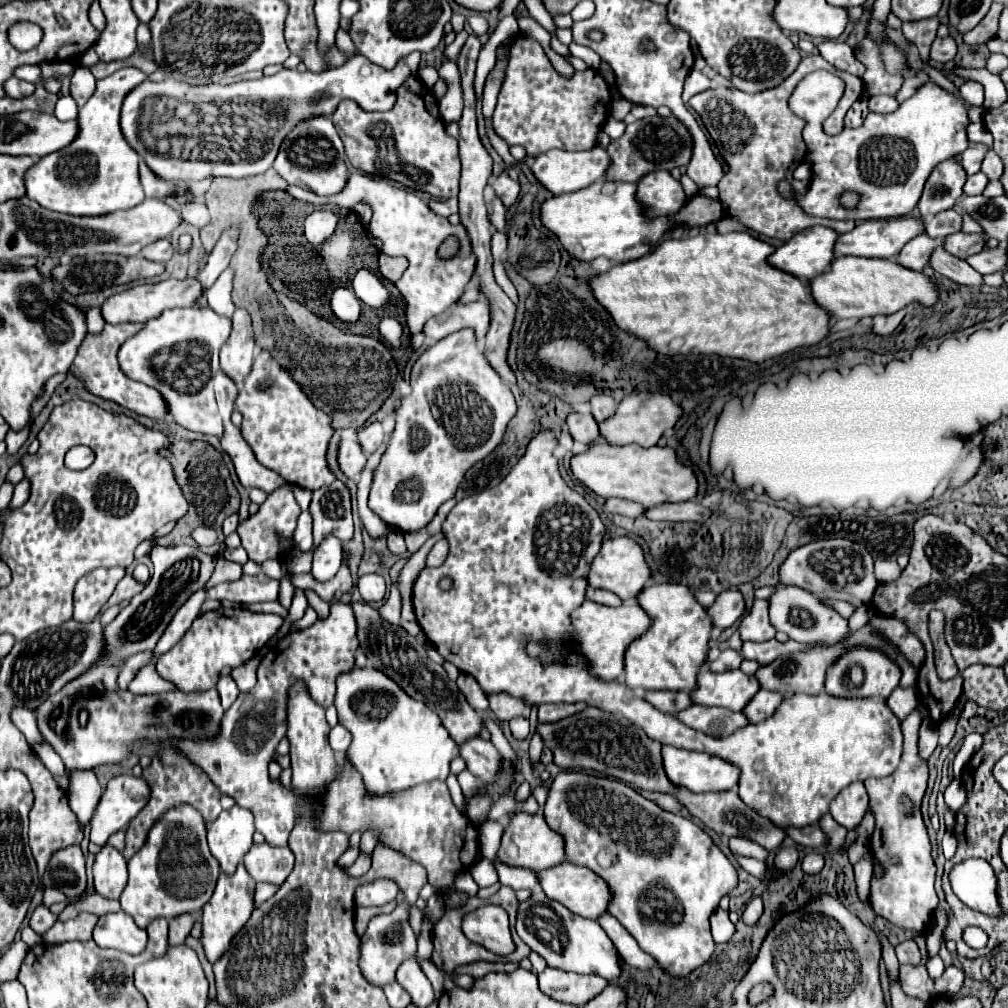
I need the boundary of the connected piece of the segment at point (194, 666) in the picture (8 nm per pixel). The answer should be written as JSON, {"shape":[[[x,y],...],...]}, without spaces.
{"shape":[[[217,608],[197,616],[185,636],[157,662],[157,672],[169,682],[175,682],[181,692],[203,692],[215,686],[219,670],[239,666],[251,660],[271,636],[279,632],[283,618],[277,614],[257,614],[247,608]]]}

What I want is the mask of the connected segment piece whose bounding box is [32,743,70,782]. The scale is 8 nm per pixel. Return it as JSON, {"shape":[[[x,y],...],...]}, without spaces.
{"shape":[[[34,744],[32,749],[53,775],[65,776],[70,782],[69,772],[62,759],[49,744]]]}

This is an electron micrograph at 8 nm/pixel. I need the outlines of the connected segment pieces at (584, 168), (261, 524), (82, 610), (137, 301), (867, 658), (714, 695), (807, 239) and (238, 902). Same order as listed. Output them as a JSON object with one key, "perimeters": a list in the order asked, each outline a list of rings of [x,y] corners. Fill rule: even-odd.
{"perimeters":[[[[595,146],[593,150],[587,150],[587,152],[549,150],[549,152],[541,154],[541,156],[537,156],[537,160],[531,164],[531,172],[539,180],[539,184],[545,186],[551,194],[565,194],[565,192],[581,190],[581,188],[593,184],[595,180],[603,178],[607,166],[609,166],[607,152],[603,148],[599,148],[599,146]]],[[[285,484],[285,488],[277,488],[277,492],[271,492],[267,500],[259,506],[259,512],[255,516],[249,516],[245,522],[239,524],[237,532],[241,536],[241,544],[249,554],[249,560],[255,560],[257,564],[269,560],[269,558],[281,558],[279,554],[279,540],[277,532],[283,536],[291,536],[297,524],[297,518],[301,514],[301,508],[293,496],[291,486]]],[[[95,568],[85,574],[73,592],[73,620],[81,624],[95,620],[125,572],[125,568]]],[[[185,278],[185,280],[165,280],[159,284],[145,284],[145,286],[133,286],[125,292],[117,292],[109,296],[103,306],[101,314],[105,322],[109,324],[123,324],[123,322],[145,322],[149,318],[157,318],[167,308],[181,308],[181,306],[193,306],[193,302],[199,298],[201,286],[197,278]]],[[[855,648],[849,650],[827,674],[825,680],[825,692],[829,696],[837,696],[837,698],[881,698],[887,700],[891,696],[891,692],[897,688],[901,678],[901,670],[897,668],[897,664],[893,660],[889,660],[885,654],[881,652],[871,652],[865,648]]],[[[729,670],[723,674],[701,672],[697,676],[697,688],[691,692],[693,704],[719,706],[739,712],[759,690],[755,676],[747,676],[741,670]]],[[[825,226],[805,228],[783,246],[779,246],[767,262],[773,268],[795,274],[799,280],[811,280],[831,264],[837,234]]],[[[243,864],[237,866],[237,870],[235,870],[233,876],[225,876],[225,874],[219,876],[217,888],[215,888],[211,900],[205,904],[203,916],[201,916],[201,922],[203,922],[203,938],[201,938],[201,944],[203,944],[205,954],[207,954],[207,960],[211,964],[215,960],[219,960],[219,956],[221,956],[221,954],[211,954],[211,952],[225,952],[229,948],[231,938],[245,926],[245,922],[249,920],[251,912],[255,910],[255,904],[253,904],[255,884],[257,882],[249,876],[249,872],[245,870]]]]}

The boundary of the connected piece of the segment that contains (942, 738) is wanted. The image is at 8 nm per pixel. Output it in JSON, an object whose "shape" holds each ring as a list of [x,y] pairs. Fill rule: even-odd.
{"shape":[[[945,718],[939,726],[939,746],[945,748],[953,736],[955,736],[955,726],[957,726],[957,720],[955,718]]]}

